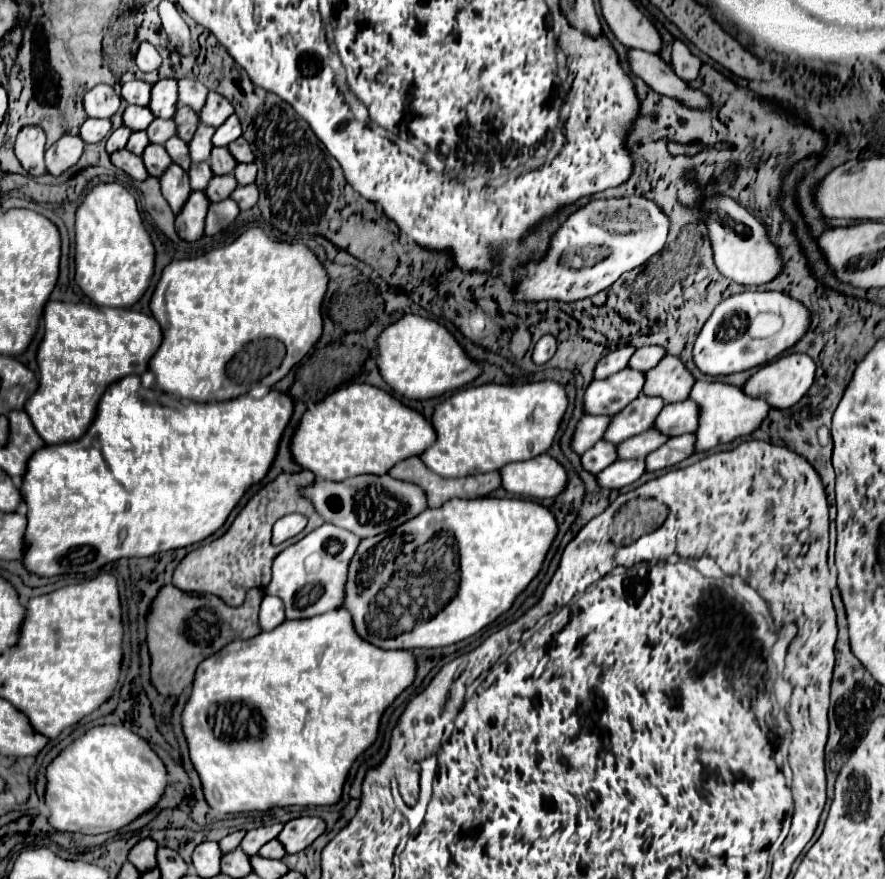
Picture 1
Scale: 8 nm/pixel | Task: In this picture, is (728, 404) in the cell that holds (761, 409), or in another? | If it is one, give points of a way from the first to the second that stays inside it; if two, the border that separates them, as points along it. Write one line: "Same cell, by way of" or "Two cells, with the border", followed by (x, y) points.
Same cell, by way of (744, 413)

